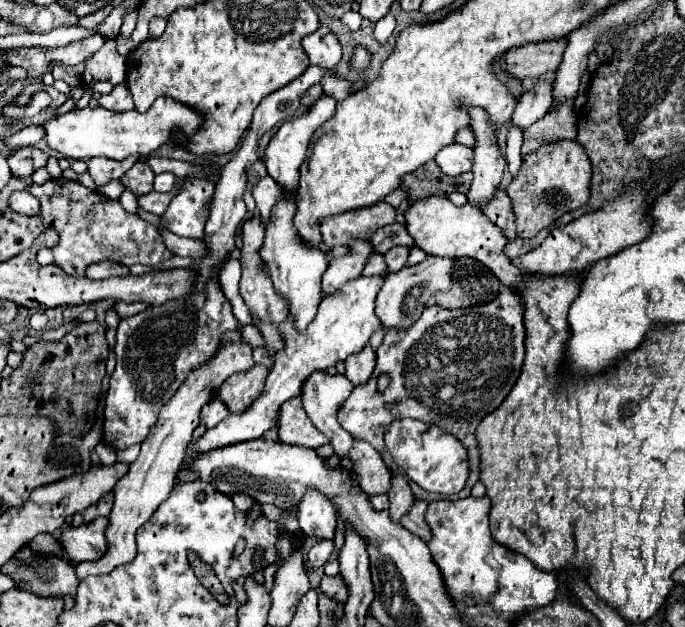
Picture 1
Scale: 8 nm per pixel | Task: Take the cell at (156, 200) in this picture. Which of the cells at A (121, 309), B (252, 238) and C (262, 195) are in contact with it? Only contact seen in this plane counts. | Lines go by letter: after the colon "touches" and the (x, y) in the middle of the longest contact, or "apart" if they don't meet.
A: apart
B: apart
C: apart

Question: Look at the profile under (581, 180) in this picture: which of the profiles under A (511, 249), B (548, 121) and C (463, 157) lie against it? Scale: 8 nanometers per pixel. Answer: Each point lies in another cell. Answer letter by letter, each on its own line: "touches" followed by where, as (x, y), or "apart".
A: touches (523, 237)
B: touches (548, 144)
C: apart

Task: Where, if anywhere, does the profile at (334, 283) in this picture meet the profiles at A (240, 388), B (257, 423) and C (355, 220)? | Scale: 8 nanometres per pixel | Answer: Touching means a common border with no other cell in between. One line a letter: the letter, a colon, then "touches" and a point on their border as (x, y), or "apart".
A: apart
B: touches (342, 285)
C: touches (358, 239)

